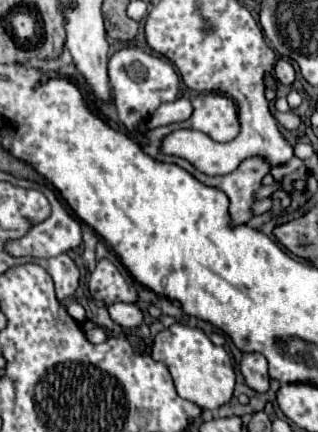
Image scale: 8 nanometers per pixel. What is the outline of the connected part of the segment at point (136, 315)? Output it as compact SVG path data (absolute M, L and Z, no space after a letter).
M113 303L107 307L107 311L113 317L113 321L121 327L133 329L133 327L139 327L143 323L143 313L133 303Z

